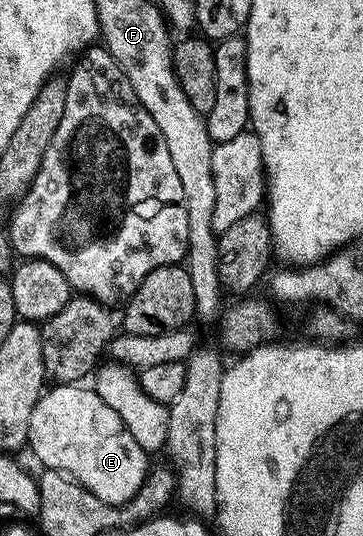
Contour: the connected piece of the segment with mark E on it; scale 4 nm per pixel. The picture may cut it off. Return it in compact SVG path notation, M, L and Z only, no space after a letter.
M55 384L44 389L33 408L29 450L39 457L40 467L64 470L93 492L93 496L123 508L147 480L149 454L127 431L121 416L101 400L97 391L85 387L83 384Z

